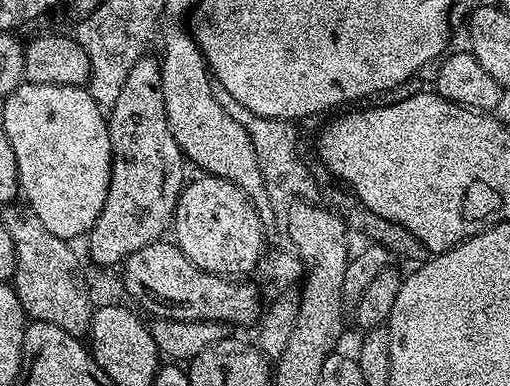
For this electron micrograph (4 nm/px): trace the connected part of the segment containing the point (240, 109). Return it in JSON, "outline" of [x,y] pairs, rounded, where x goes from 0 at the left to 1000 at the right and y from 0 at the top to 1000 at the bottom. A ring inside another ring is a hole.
{"outline":[[[416,210],[416,249],[445,285],[449,301],[476,334],[492,347],[496,383],[502,386],[504,420],[512,435],[512,456],[524,479],[522,500],[539,523],[555,523],[553,528],[569,528],[580,518],[618,518],[624,516],[625,492],[614,474],[602,472],[602,430],[586,412],[586,399],[575,381],[584,373],[586,358],[578,350],[576,324],[565,321],[553,306],[522,306],[520,301],[504,301],[496,290],[488,290],[488,280],[480,280],[480,269],[473,269],[465,259],[457,259],[457,249],[449,249],[449,238],[441,238],[441,228],[425,210]]]}

